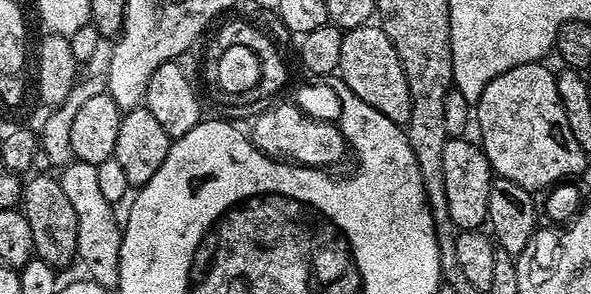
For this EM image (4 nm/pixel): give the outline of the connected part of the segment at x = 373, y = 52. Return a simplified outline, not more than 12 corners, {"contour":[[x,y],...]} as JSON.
{"contour":[[380,25],[348,31],[341,81],[387,120],[408,123],[403,64]]}

